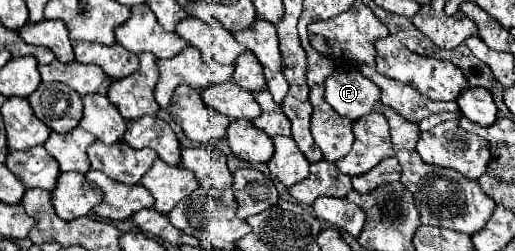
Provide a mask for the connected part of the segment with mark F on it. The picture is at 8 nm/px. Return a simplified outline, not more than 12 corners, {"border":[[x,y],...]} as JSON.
{"border":[[337,68],[325,80],[325,102],[357,120],[381,90],[357,72]]}

